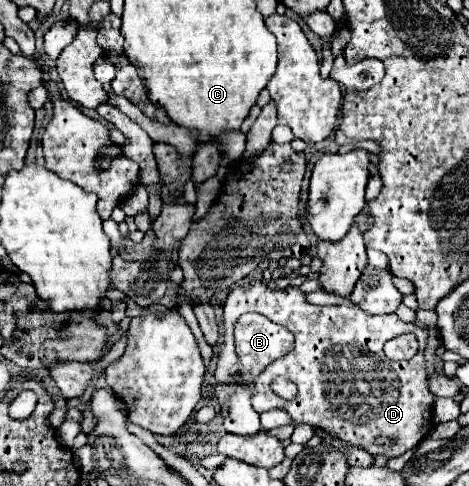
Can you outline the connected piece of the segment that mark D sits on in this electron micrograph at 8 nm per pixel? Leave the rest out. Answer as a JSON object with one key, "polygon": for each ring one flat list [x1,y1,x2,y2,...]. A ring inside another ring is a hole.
{"polygon":[[252,281,250,285,240,285,230,291,230,295,224,303,224,325,222,327,224,327,224,345,220,347,220,355,216,359,214,377,218,383,226,383,226,385,252,385,252,407,258,413,264,413,264,411,270,411,276,407,286,409,294,421,320,427,322,431,326,431,332,437,338,437,354,447,360,447,360,449,368,451,370,455,384,455,386,459,404,455,408,449,416,447,432,431,430,409,432,409,434,397,426,387,426,363,424,363,424,349,426,349,428,331,416,323,402,323,398,319,398,315,368,315,358,307,310,305,310,303,306,303,304,293,298,287,280,291,280,289,270,289,262,281],[248,311,266,315,270,321,288,327,296,335,296,347,286,357,280,357,274,363,270,363,252,383,244,381,240,377,240,361,238,361,238,355,234,349,234,325,240,319,240,315,244,315],[402,333,414,333,420,343,420,349,410,361,390,361,384,355,382,347,386,341,390,341,392,337,398,337],[278,375,286,377,298,385,298,395,294,401,286,403,270,389,270,381],[378,435,394,437,396,445,392,445,392,447,376,445,374,439]]}

